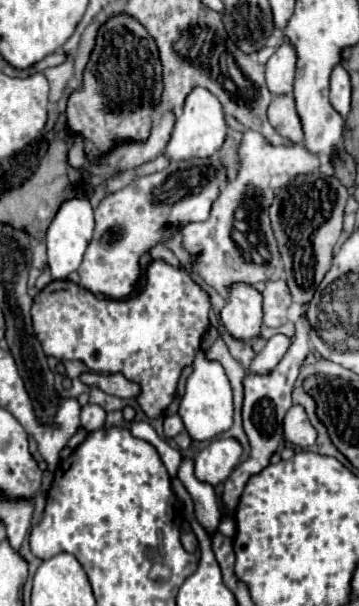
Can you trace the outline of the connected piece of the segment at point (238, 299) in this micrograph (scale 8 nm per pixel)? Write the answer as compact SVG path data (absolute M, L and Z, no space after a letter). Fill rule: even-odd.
M233 283L229 297L221 309L221 321L225 329L241 341L253 341L263 325L263 297L249 283Z

